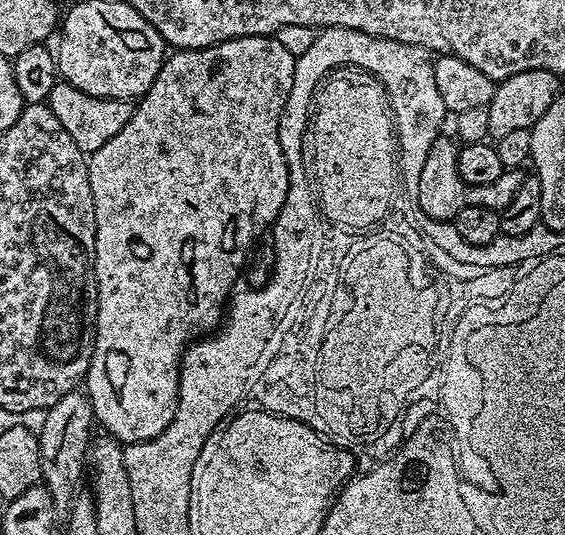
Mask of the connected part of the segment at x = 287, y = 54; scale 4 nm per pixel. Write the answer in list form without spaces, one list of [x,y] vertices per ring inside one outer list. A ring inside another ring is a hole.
[[[247,35],[225,43],[215,43],[212,47],[199,47],[196,51],[173,50],[160,66],[155,85],[135,104],[128,124],[114,133],[114,137],[110,137],[102,149],[91,152],[88,159],[90,193],[94,197],[96,218],[96,337],[92,341],[92,360],[86,376],[86,396],[92,404],[95,422],[99,425],[101,423],[105,427],[103,430],[121,445],[144,443],[158,437],[158,433],[162,433],[166,425],[174,421],[176,406],[182,394],[182,360],[190,344],[221,326],[229,302],[228,294],[249,262],[248,250],[252,242],[276,222],[286,201],[288,159],[285,147],[278,141],[278,125],[286,97],[290,97],[290,85],[294,85],[297,56],[294,51],[292,55],[291,49],[278,40],[266,35]]]

